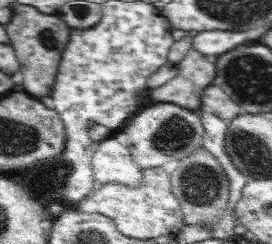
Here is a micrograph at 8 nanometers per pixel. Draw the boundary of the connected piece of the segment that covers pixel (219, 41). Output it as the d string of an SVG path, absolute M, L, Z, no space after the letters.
M213 30L198 32L192 38L192 47L199 54L220 56L234 47L252 42L246 31Z

